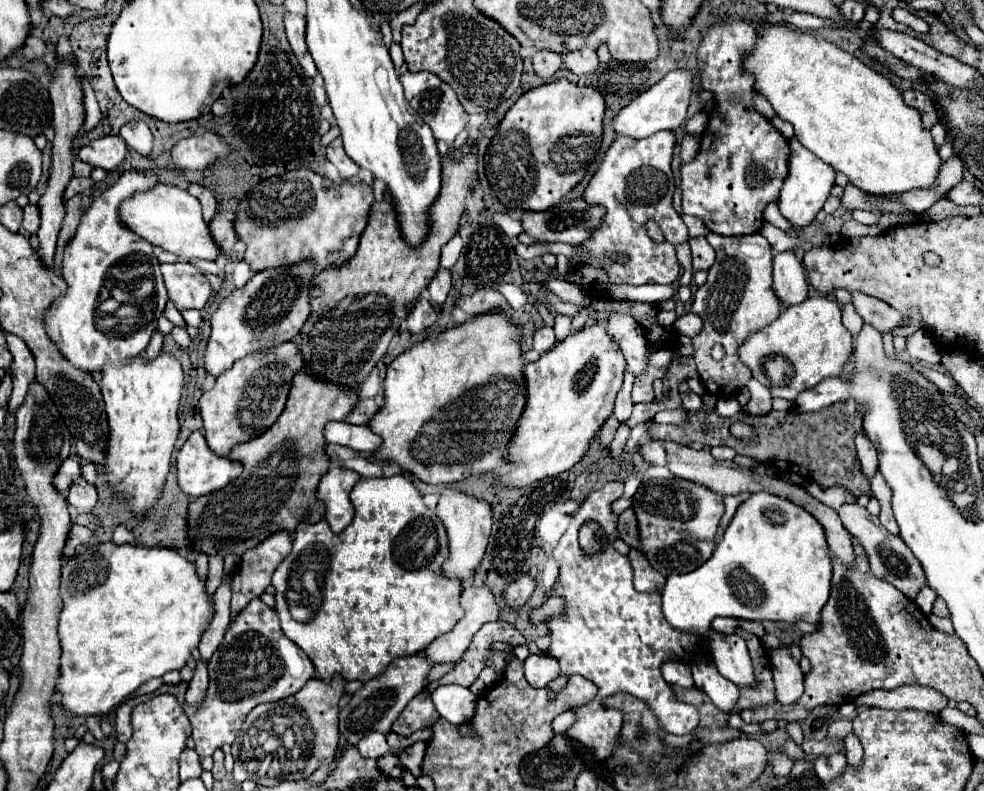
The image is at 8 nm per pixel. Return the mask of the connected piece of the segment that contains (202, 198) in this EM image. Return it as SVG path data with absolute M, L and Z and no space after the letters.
M191 184L191 186L189 186L189 194L195 196L195 198L201 202L201 208L203 208L203 220L209 224L211 218L215 216L215 212L217 212L217 202L215 202L213 194L211 194L207 188L199 186L199 184Z

